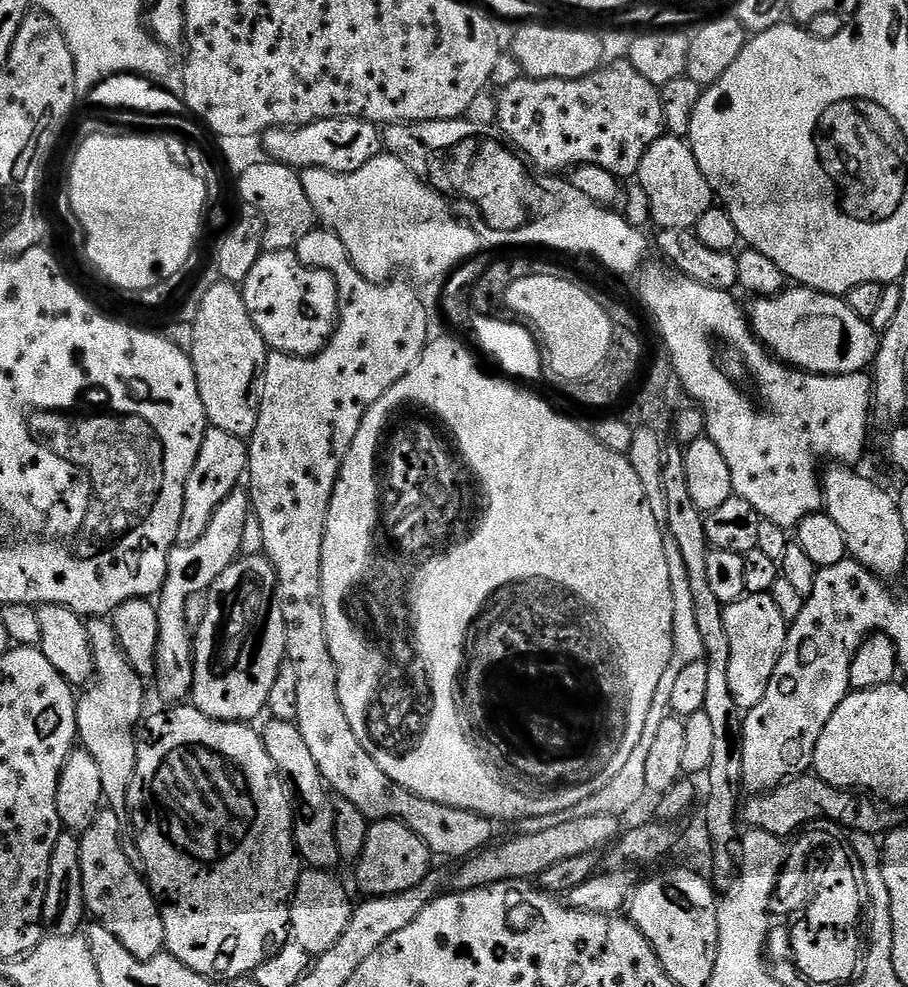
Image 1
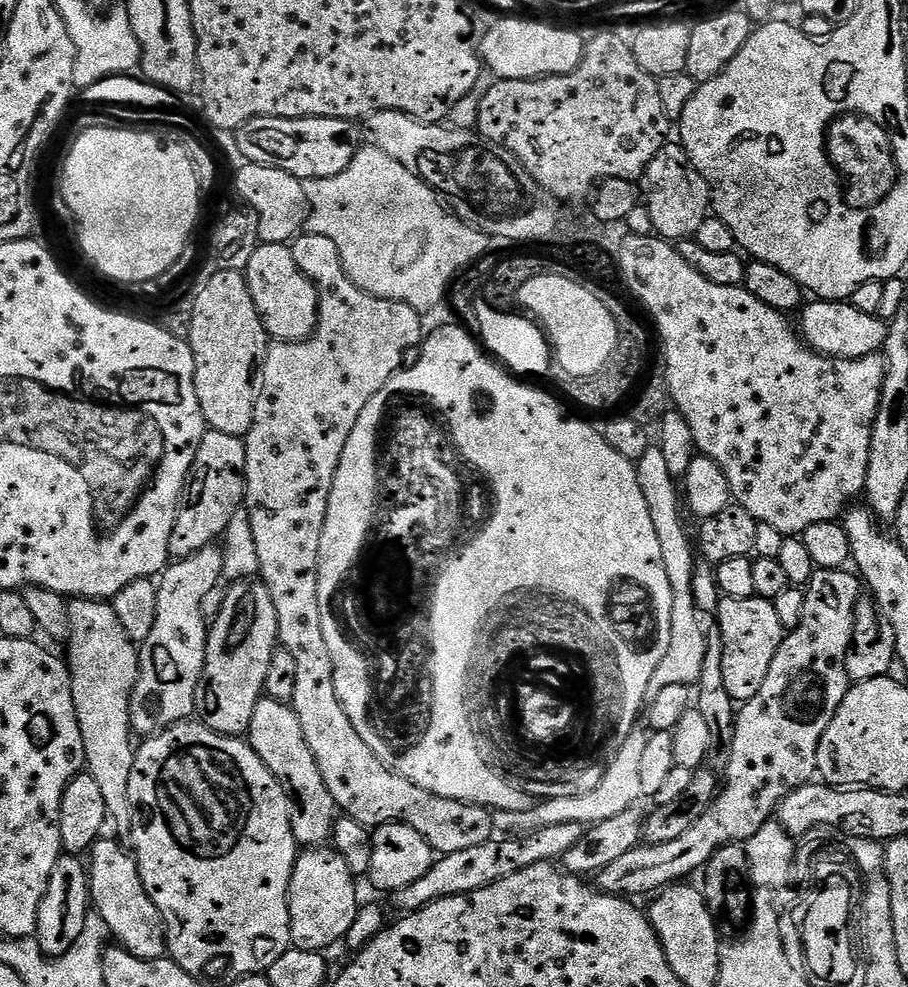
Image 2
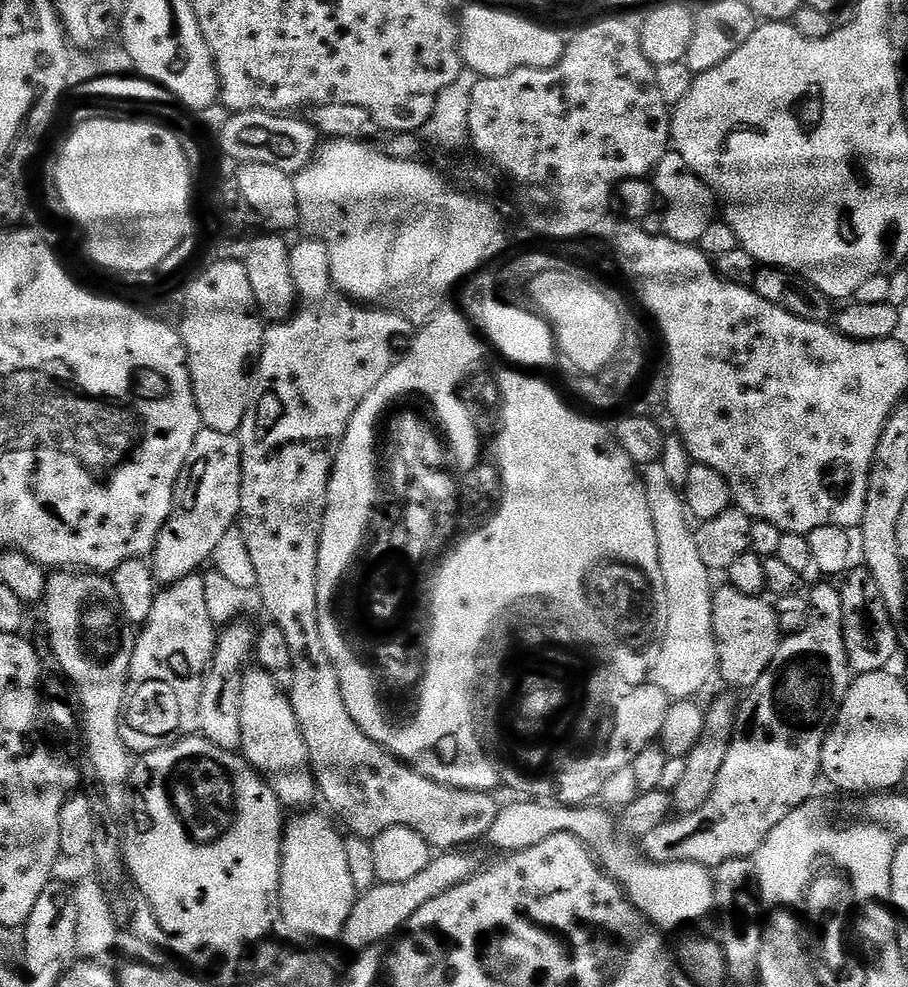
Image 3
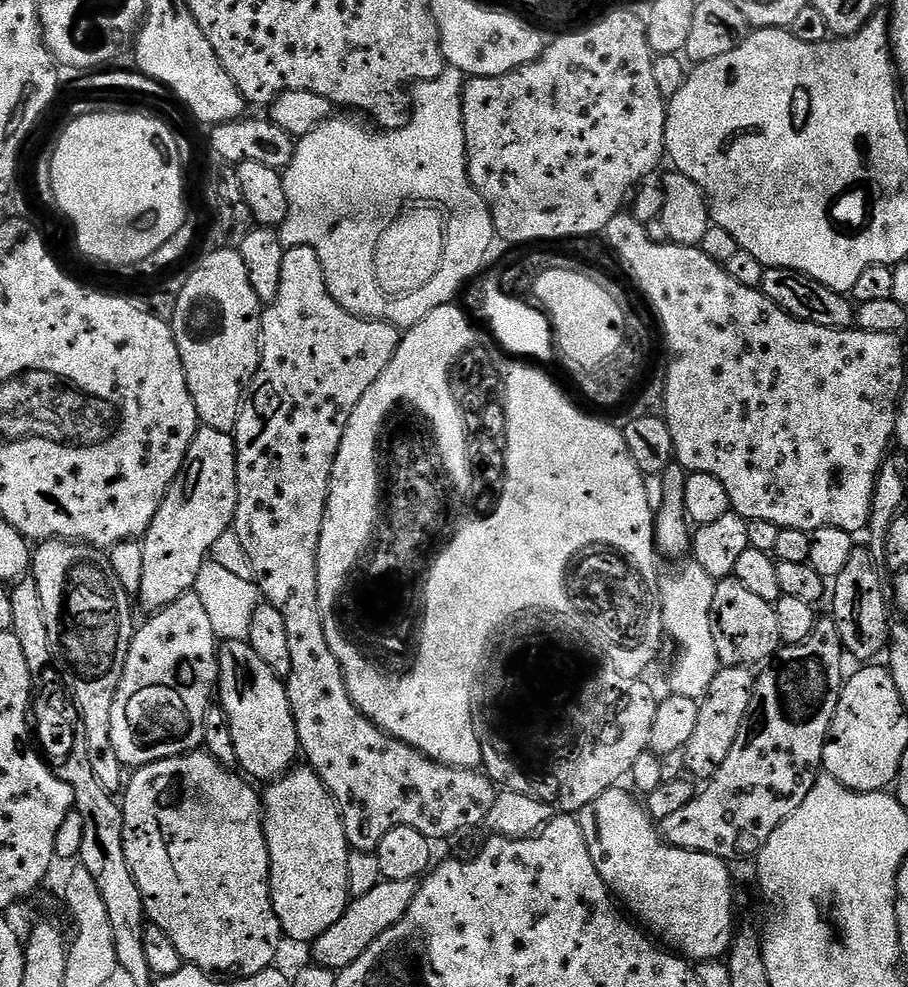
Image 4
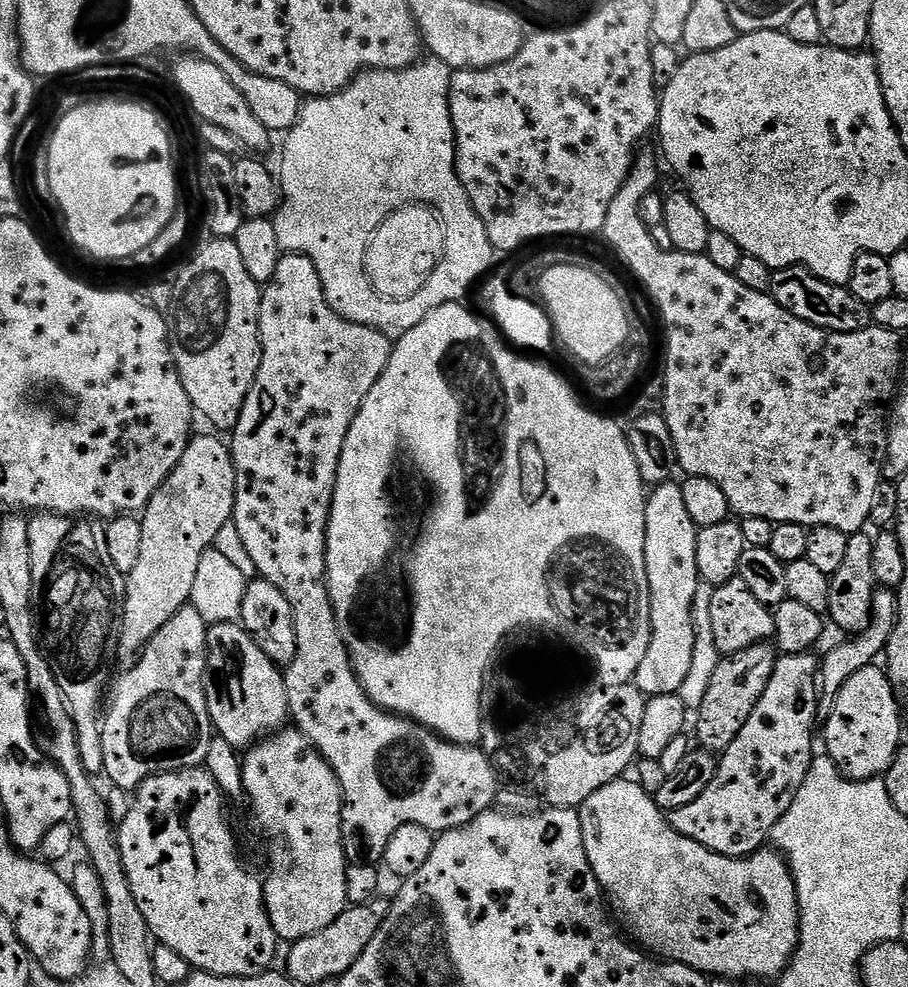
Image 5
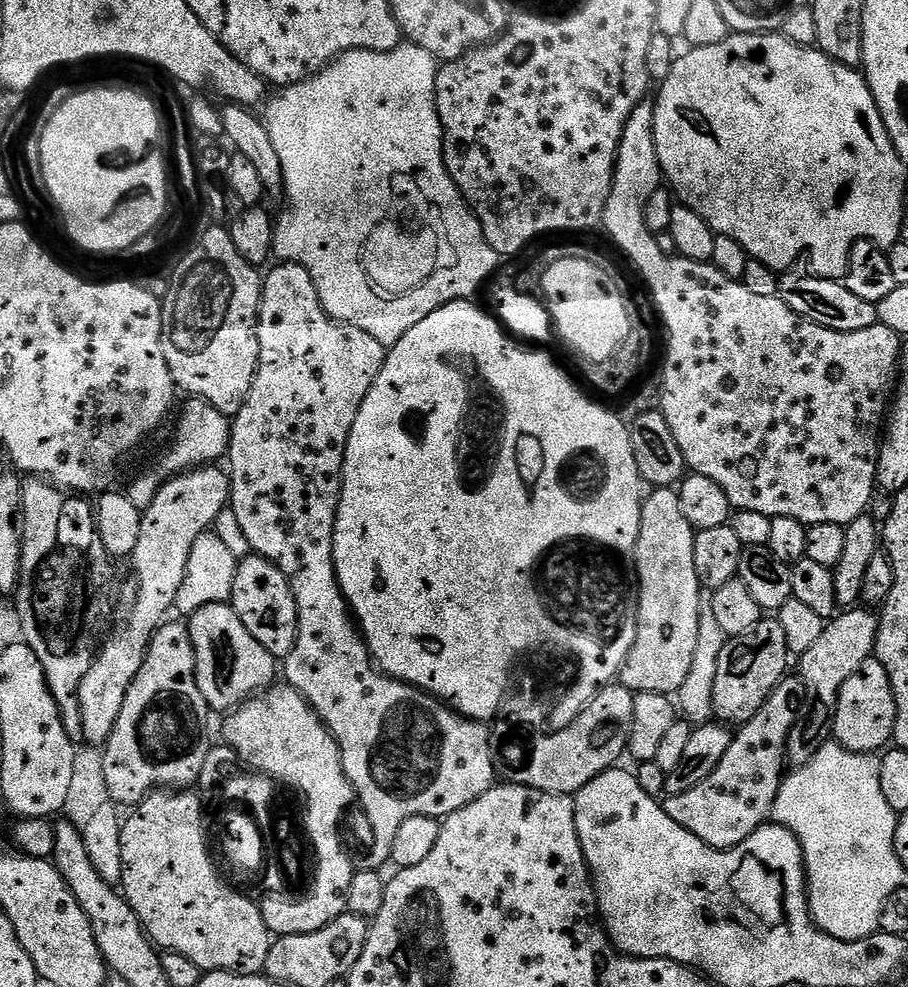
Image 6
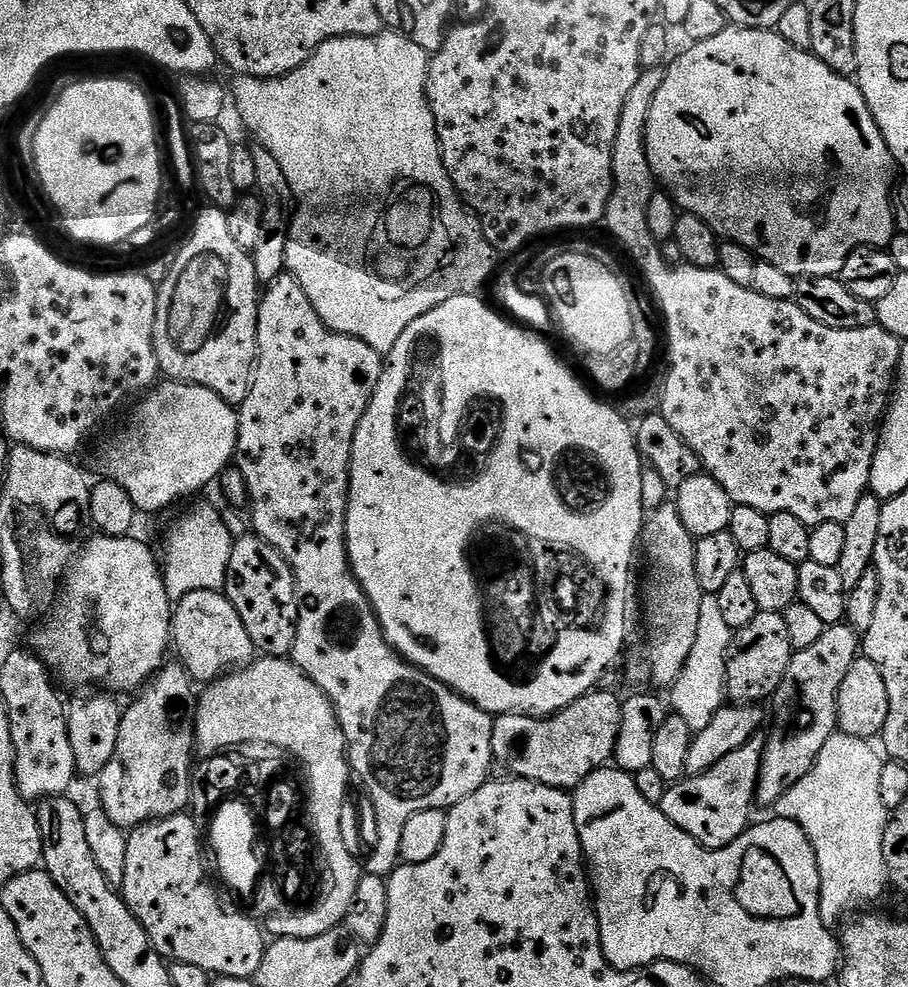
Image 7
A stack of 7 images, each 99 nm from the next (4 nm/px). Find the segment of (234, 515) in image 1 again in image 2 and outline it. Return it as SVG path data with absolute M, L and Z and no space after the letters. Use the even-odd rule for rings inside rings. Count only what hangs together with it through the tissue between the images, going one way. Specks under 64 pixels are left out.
M219 547L203 548L189 556L181 556L160 573L156 586L158 594L158 614L154 618L154 630L138 648L140 654L140 673L130 698L130 722L133 733L147 738L163 732L172 724L189 719L196 711L196 687L204 669L206 642L208 641L209 621L202 614L202 598L210 594L221 583L223 554Z

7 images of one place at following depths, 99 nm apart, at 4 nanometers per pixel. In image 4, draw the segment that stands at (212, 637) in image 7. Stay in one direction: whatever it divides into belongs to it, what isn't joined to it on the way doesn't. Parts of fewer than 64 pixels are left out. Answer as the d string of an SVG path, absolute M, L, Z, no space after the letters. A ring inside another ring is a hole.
M247 640L223 641L218 655L218 704L228 717L230 734L234 734L234 754L239 771L253 781L279 780L292 771L301 755L285 681L276 676L258 654L254 654Z

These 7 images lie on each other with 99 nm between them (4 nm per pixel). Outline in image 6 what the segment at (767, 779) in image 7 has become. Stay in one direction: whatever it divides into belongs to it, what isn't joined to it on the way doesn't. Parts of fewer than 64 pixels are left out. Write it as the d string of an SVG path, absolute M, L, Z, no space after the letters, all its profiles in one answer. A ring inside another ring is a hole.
M857 606L841 611L825 623L818 642L798 656L798 679L804 683L805 697L802 701L802 711L796 717L796 725L790 730L788 739L786 760L793 769L809 764L814 754L818 754L818 750L822 750L822 746L829 743L833 735L832 717L836 710L838 694L846 678L850 678L850 674L854 674L854 670L858 670L858 666L862 666L862 662L875 653L879 625L877 613L867 607Z

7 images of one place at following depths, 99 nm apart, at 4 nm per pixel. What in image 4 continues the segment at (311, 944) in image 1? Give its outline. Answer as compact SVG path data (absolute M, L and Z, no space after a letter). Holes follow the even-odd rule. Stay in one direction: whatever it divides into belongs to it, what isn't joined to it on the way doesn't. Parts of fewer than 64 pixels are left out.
M307 766L293 767L279 780L271 781L263 789L262 803L264 805L264 833L270 854L270 874L268 885L272 891L274 914L280 923L280 931L285 937L304 946L311 945L318 939L342 914L348 909L350 897L348 894L348 839L344 833L344 819L336 806L336 799L328 792L328 787L322 778Z

